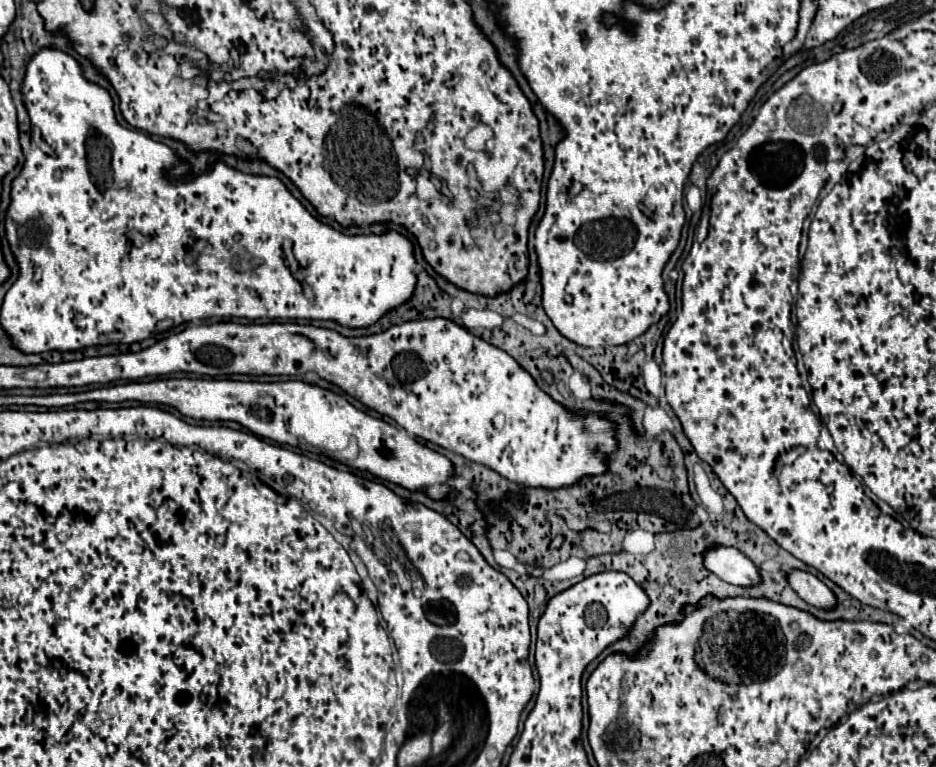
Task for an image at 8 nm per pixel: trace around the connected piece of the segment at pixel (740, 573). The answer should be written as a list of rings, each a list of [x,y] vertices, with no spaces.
[[[712,544],[712,548],[706,548],[704,566],[718,578],[736,586],[754,586],[760,582],[758,568],[732,546]]]

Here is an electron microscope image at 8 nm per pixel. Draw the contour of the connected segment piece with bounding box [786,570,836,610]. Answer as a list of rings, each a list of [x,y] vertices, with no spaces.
[[[792,570],[792,572],[788,572],[786,580],[788,580],[790,588],[796,594],[800,594],[800,598],[806,600],[808,604],[824,608],[824,610],[834,608],[836,598],[834,598],[832,590],[822,580],[818,580],[814,574],[802,572],[802,570]]]

